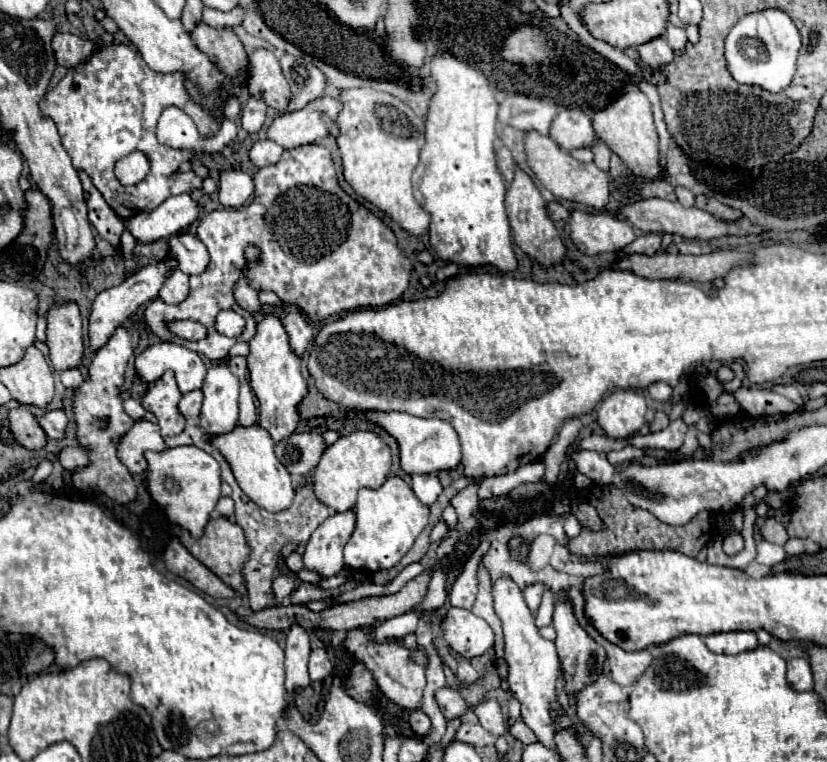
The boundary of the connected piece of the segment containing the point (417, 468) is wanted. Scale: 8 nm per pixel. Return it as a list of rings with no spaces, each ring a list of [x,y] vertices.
[[[363,413],[365,419],[379,423],[385,431],[389,431],[401,449],[401,469],[409,475],[413,473],[439,473],[453,471],[461,465],[461,443],[455,429],[443,419],[421,419],[409,413]]]

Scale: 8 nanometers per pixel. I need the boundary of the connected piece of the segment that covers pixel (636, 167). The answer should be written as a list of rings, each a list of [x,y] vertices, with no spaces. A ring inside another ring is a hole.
[[[629,83],[619,99],[603,111],[595,111],[591,117],[599,139],[603,139],[603,143],[607,143],[607,147],[617,153],[635,175],[645,179],[663,179],[665,169],[659,165],[659,135],[653,123],[651,103],[635,83]]]

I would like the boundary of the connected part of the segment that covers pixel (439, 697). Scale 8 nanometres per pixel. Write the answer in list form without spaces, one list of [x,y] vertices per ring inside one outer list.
[[[441,687],[435,691],[435,701],[441,709],[441,713],[447,719],[455,719],[459,715],[463,715],[465,711],[469,711],[469,705],[465,703],[465,699],[461,697],[459,691],[451,689],[451,687]]]

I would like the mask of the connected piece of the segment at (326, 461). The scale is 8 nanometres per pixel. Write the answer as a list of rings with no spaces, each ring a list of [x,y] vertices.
[[[353,431],[341,435],[321,457],[313,473],[313,489],[317,499],[331,511],[349,511],[355,507],[357,491],[363,487],[377,489],[385,483],[391,469],[391,449],[375,431]]]

